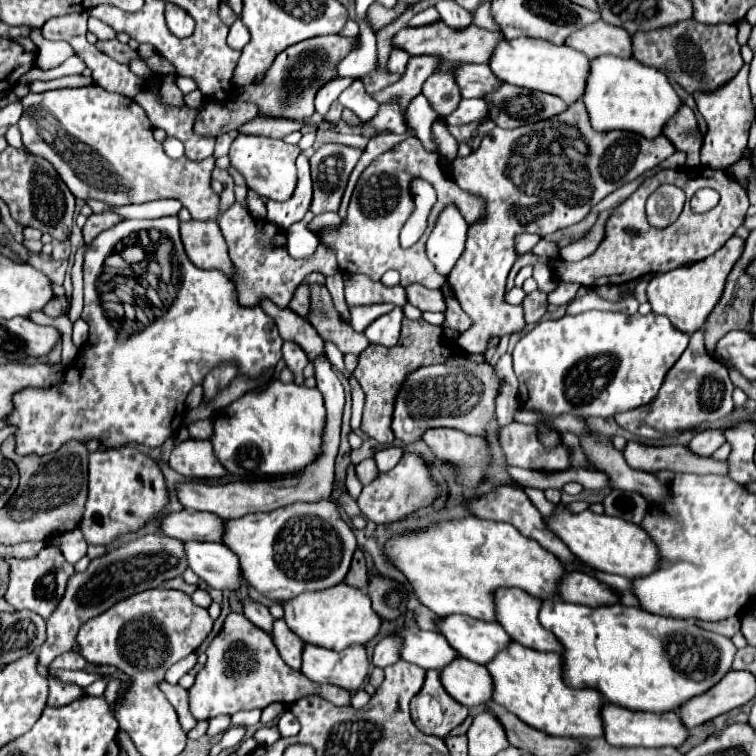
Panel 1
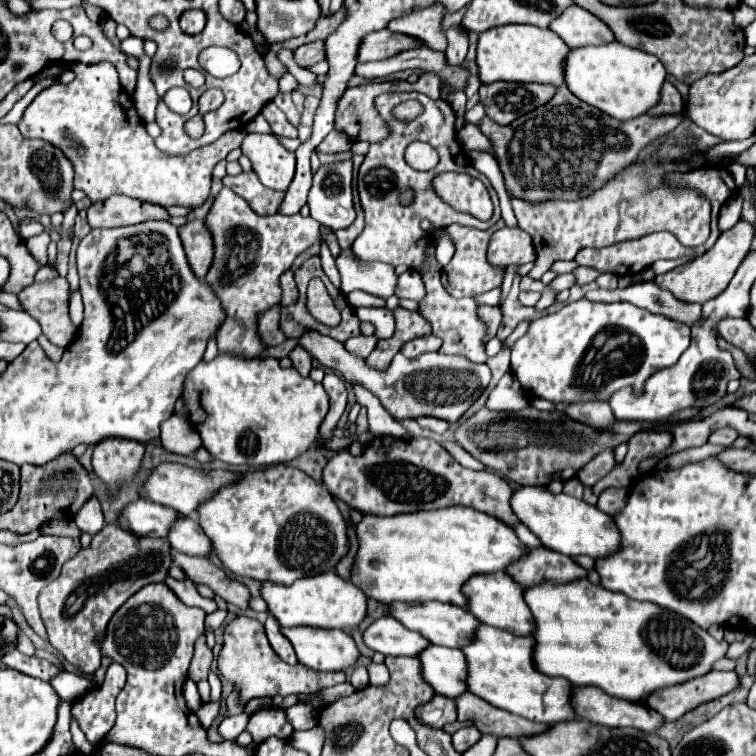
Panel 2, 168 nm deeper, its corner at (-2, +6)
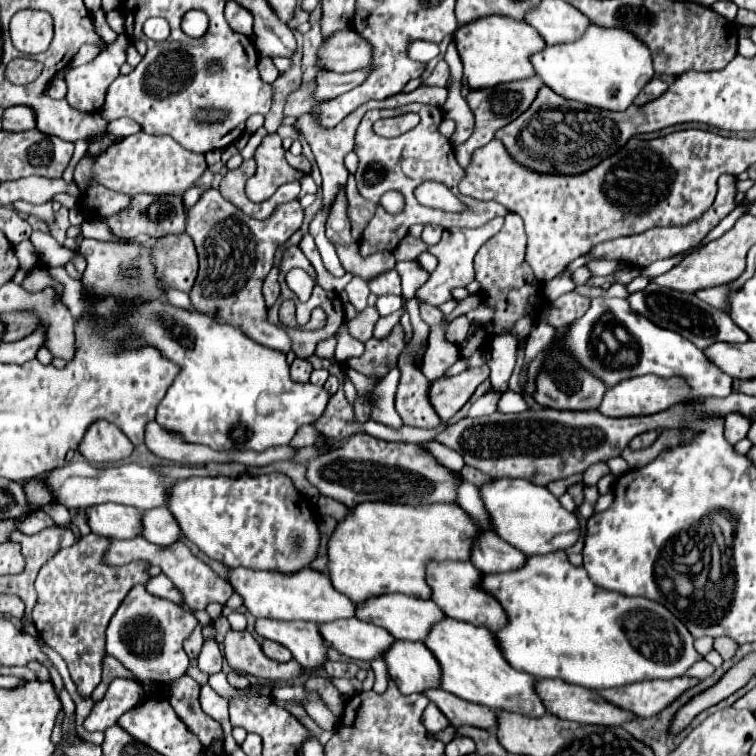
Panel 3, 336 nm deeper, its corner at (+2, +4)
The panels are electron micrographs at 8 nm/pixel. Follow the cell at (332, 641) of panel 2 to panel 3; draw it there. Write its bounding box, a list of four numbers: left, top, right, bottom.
[255,620,327,668]

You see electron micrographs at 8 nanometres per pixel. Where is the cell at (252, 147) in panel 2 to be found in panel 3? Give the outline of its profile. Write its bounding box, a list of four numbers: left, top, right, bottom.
[247,134,303,202]

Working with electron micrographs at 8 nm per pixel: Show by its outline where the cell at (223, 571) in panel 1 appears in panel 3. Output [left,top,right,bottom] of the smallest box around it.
[143,508,181,546]

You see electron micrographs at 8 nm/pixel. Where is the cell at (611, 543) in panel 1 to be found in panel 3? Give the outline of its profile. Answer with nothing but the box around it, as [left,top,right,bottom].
[481,478,581,556]

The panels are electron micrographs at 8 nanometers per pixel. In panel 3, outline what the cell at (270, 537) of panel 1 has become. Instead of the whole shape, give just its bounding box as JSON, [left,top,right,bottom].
[169,472,321,574]

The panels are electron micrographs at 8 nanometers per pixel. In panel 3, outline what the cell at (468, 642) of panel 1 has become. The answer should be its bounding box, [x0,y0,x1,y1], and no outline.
[357,594,445,640]

